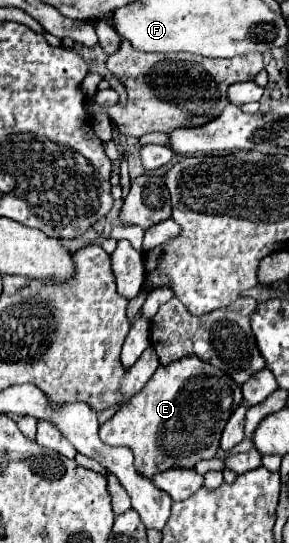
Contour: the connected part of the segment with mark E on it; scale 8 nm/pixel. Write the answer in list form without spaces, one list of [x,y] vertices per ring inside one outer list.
[[[183,357],[171,365],[159,365],[147,385],[127,401],[127,405],[119,407],[119,411],[99,427],[99,437],[105,445],[111,447],[129,447],[135,457],[135,471],[143,477],[153,477],[173,467],[195,467],[201,459],[211,459],[219,451],[219,439],[225,423],[229,421],[235,407],[241,405],[241,389],[239,385],[227,377],[221,369],[201,361],[199,357]]]

